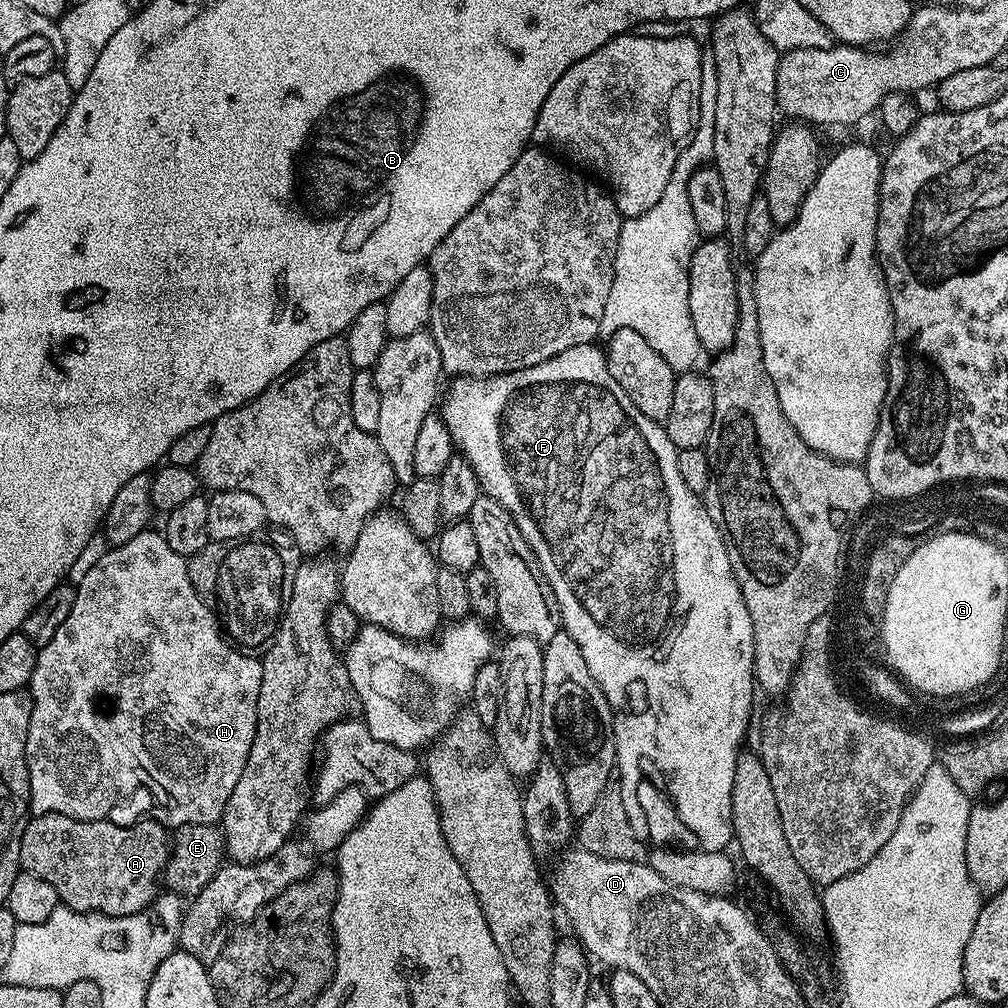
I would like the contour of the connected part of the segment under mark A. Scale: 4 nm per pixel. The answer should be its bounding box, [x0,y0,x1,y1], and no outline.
[20,812,170,916]

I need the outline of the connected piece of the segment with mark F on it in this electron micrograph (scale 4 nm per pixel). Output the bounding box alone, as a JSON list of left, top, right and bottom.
[442,343,757,852]

